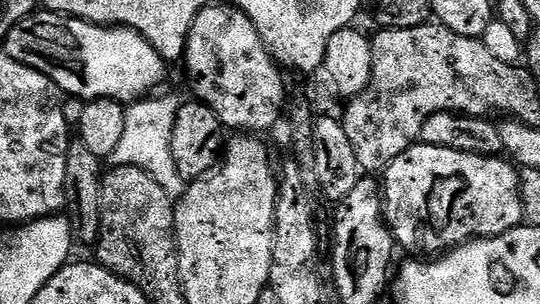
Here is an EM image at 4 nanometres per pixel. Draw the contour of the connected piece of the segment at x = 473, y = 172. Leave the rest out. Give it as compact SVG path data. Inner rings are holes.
M419 142L407 148L382 173L383 217L392 232L393 241L408 254L421 248L424 254L443 254L469 240L485 236L501 236L524 224L524 211L520 197L520 173L511 159L500 156L479 156L430 146Z

